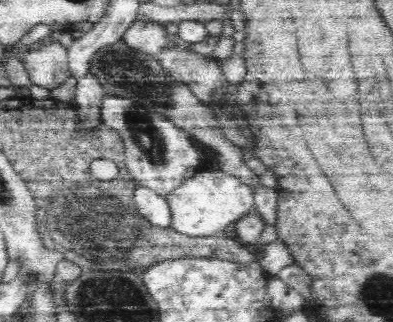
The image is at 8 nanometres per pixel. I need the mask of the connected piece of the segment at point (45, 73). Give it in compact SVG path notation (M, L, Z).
M59 42L34 45L20 55L32 84L43 86L47 91L63 84L71 74L68 48Z

